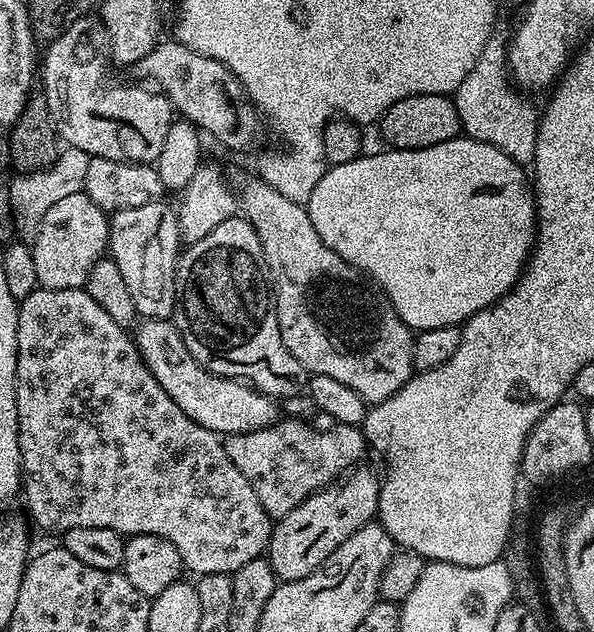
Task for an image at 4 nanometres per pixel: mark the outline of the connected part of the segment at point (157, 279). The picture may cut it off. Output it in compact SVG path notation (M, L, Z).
M163 199L154 200L145 203L143 206L129 207L128 209L119 209L112 212L109 217L111 227L111 236L109 238L109 257L117 263L117 271L121 271L121 275L125 279L125 284L129 287L129 295L133 295L133 303L135 304L136 314L140 318L150 319L153 321L168 320L175 311L175 275L179 268L179 259L181 256L181 242L179 240L179 219L174 208L171 209L166 205Z

